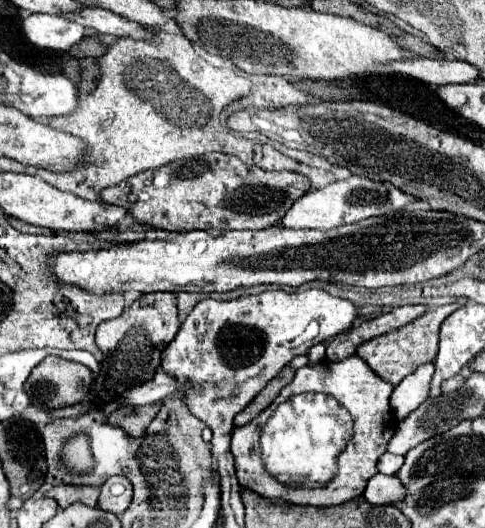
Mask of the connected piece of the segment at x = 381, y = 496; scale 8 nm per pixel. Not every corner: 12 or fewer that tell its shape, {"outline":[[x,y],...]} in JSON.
{"outline":[[377,473],[363,495],[373,505],[395,505],[407,489],[397,477]]}

